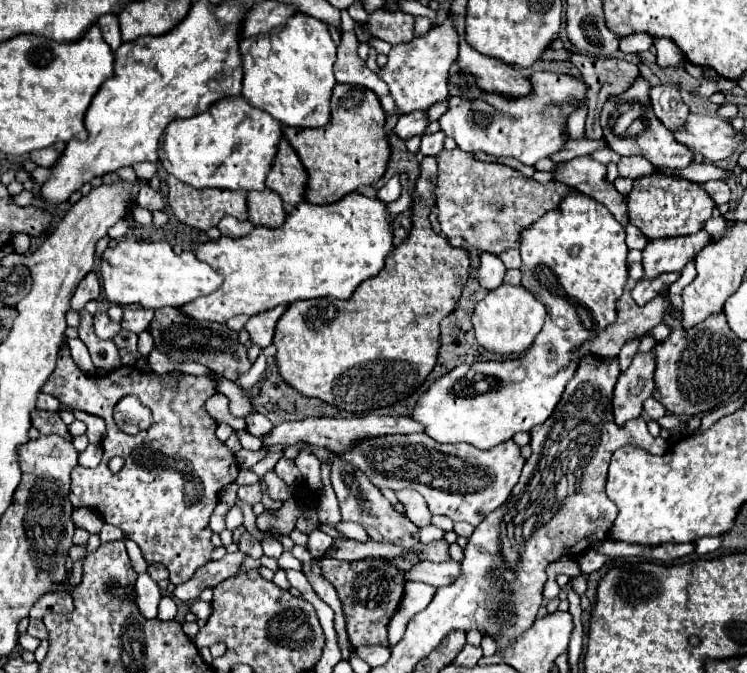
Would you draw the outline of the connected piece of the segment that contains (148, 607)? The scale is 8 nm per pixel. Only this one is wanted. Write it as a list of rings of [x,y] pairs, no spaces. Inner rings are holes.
[[[145,571],[139,575],[135,583],[135,593],[137,593],[137,605],[145,617],[157,617],[157,605],[161,601],[161,587],[157,581],[151,579],[151,575]]]

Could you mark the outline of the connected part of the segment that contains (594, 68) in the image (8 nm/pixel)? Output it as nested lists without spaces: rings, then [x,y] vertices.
[[[571,55],[571,61],[581,71],[589,85],[589,113],[585,123],[587,139],[601,139],[603,129],[599,125],[599,113],[613,93],[623,93],[637,79],[639,69],[625,59],[617,57],[591,57],[591,55]]]

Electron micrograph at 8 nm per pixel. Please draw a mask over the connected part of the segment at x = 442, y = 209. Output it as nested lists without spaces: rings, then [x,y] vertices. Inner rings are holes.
[[[443,149],[437,155],[437,163],[439,181],[435,195],[441,235],[447,239],[463,237],[475,249],[493,255],[501,255],[505,249],[519,249],[521,233],[547,211],[559,209],[567,193],[573,193],[573,187],[561,181],[537,183],[531,177],[523,177],[521,171],[509,165],[485,163],[461,149]]]

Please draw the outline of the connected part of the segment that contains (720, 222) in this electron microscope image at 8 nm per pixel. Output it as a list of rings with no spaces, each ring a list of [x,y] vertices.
[[[719,215],[719,217],[711,217],[711,219],[705,223],[705,227],[707,227],[707,231],[713,235],[713,239],[719,239],[721,233],[727,233],[729,221],[727,221],[723,215]]]

